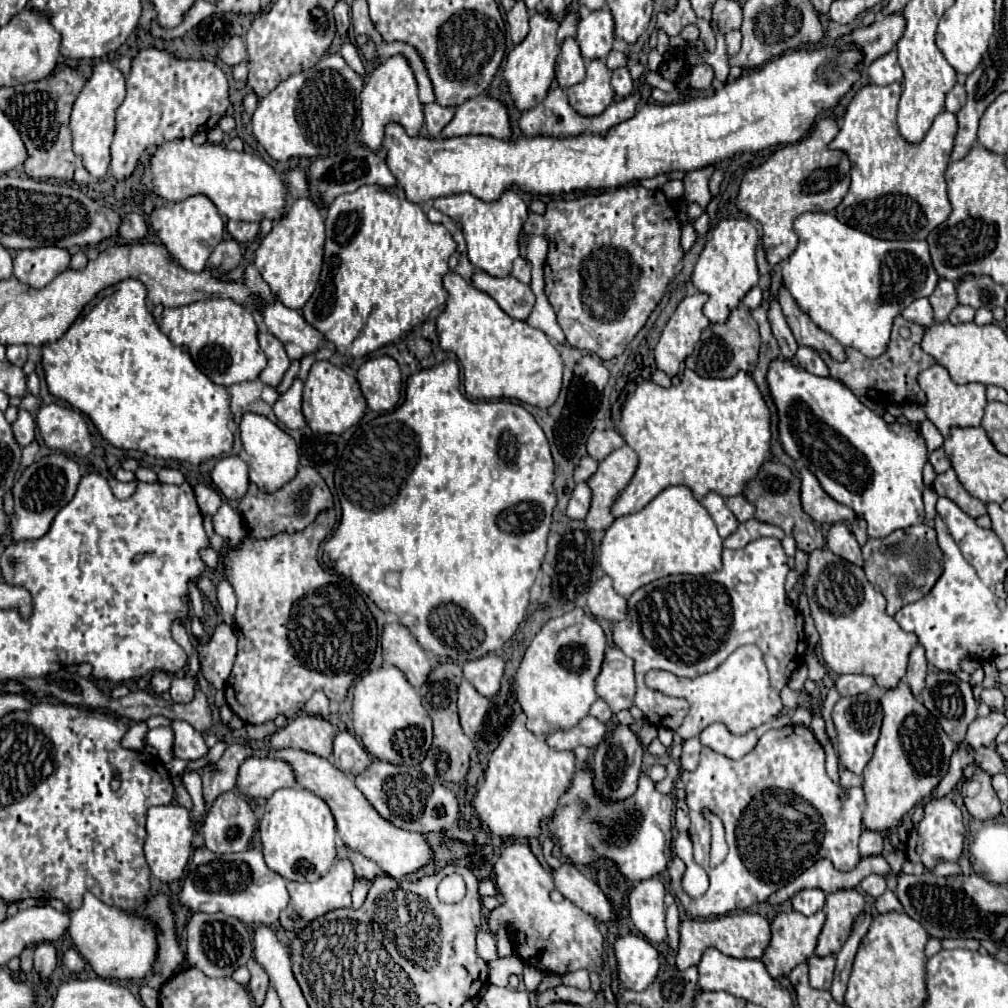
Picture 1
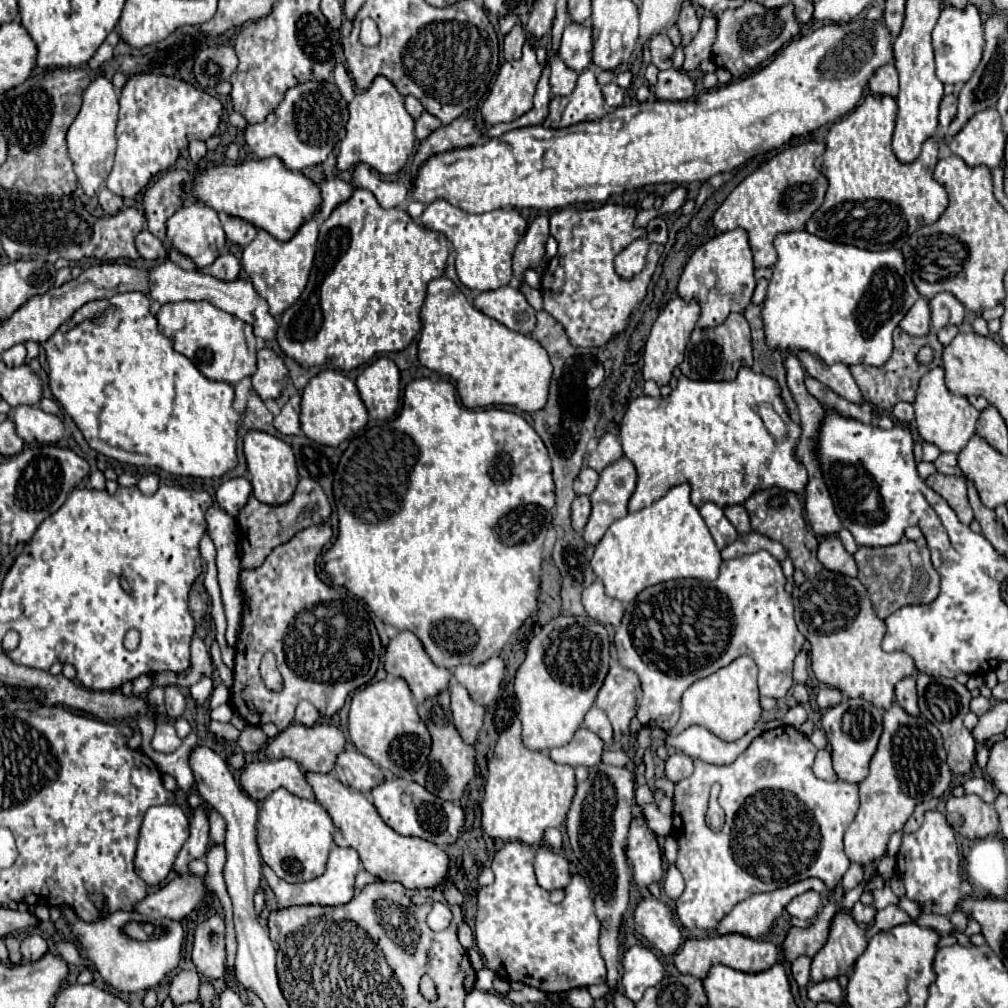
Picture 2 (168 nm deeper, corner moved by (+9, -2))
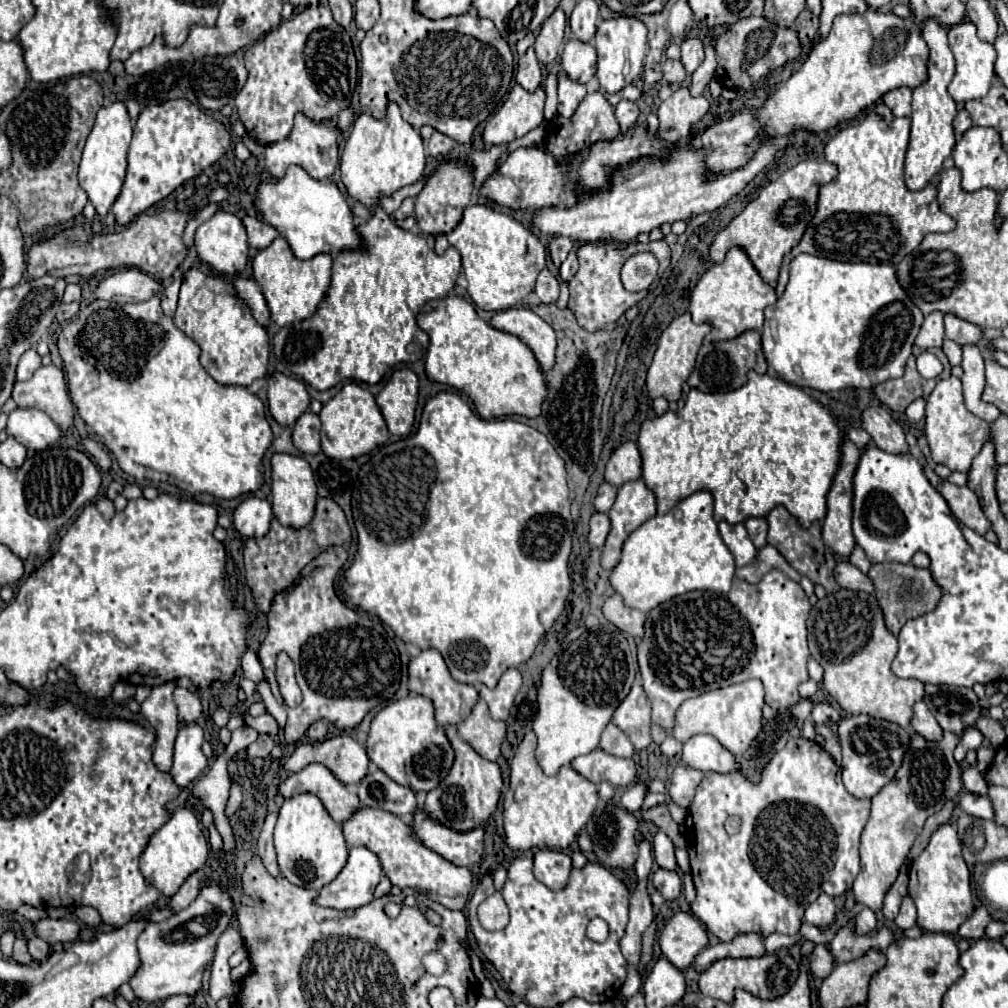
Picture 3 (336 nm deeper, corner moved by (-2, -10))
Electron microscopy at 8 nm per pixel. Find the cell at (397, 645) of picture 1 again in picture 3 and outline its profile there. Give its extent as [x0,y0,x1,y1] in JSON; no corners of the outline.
[407,648,477,724]

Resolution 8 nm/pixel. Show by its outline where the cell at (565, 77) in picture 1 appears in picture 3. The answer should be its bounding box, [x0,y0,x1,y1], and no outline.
[559,72,585,116]

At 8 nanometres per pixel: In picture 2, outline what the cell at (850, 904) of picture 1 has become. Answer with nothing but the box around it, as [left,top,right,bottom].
[812,912,866,982]

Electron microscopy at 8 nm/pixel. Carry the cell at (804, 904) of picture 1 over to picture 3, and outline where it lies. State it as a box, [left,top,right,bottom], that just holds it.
[805,894,837,928]

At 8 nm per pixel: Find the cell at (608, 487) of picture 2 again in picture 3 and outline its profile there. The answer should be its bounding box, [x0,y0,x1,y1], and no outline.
[601,478,655,570]

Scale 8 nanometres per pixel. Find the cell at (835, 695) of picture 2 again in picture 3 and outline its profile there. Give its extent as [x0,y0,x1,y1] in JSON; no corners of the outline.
[811,702,839,726]

